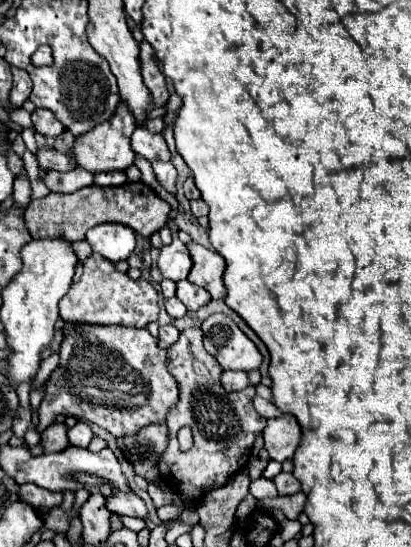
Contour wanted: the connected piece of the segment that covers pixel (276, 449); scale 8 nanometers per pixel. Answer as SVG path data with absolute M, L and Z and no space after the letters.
M282 414L280 418L272 418L264 428L264 448L270 460L284 462L294 456L302 438L298 420L292 414Z

